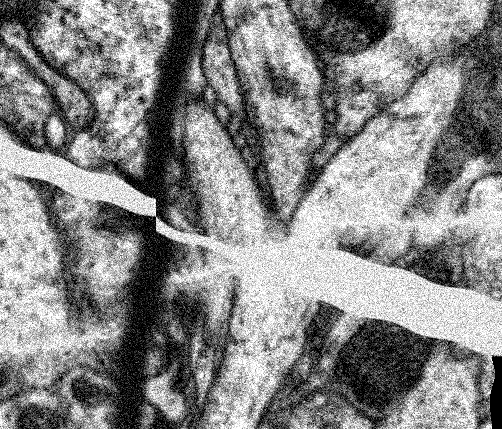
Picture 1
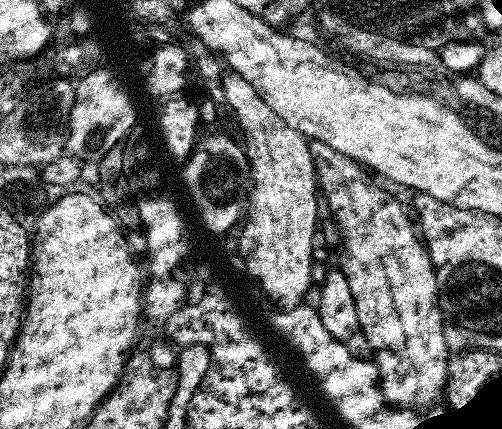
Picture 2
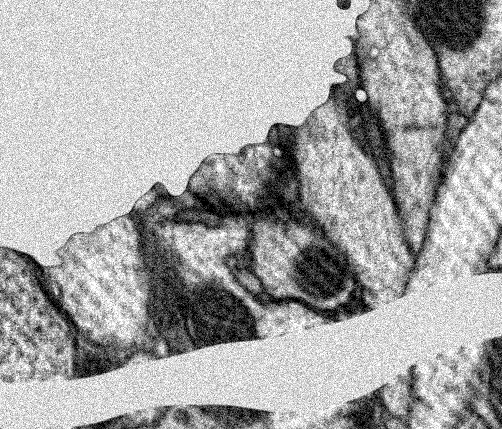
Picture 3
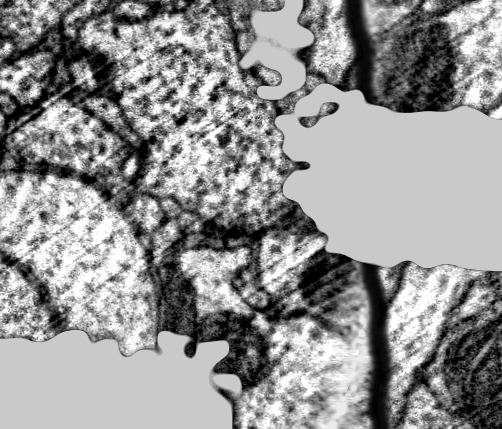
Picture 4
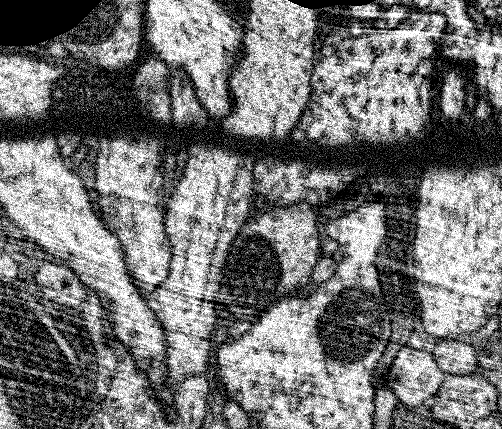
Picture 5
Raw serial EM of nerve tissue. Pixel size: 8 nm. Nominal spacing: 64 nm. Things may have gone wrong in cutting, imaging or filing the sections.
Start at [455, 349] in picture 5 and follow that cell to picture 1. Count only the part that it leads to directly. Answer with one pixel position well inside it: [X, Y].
[47, 371]

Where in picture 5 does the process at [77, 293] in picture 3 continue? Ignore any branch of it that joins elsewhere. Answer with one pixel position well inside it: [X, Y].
[469, 222]

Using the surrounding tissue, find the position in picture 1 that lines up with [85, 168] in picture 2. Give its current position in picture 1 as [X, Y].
[60, 364]

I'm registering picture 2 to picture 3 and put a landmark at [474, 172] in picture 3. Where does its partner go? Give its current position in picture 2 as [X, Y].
[397, 147]

